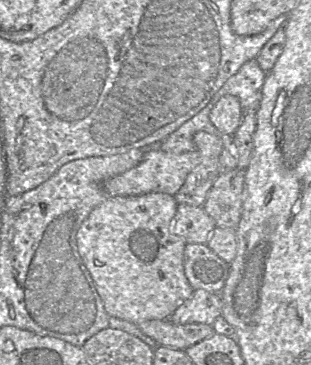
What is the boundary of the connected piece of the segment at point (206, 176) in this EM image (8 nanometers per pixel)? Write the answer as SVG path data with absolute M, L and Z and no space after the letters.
M205 131L196 132L193 141L199 153L198 163L173 197L177 204L201 207L219 175L219 157L227 141L222 135Z

